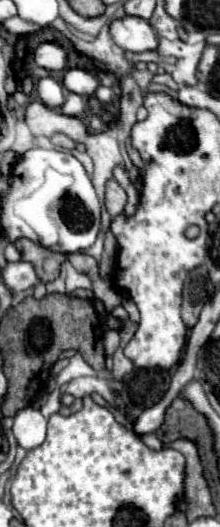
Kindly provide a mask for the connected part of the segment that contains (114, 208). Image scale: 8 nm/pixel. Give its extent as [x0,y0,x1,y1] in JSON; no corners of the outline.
[106,180,126,216]

